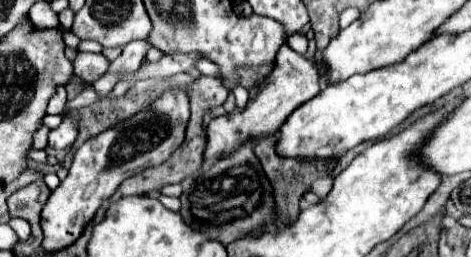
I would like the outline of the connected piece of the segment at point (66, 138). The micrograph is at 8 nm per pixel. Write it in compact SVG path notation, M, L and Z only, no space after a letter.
M65 117L63 123L57 129L49 131L49 145L53 149L69 149L75 143L77 133L79 133L77 119L75 117Z

